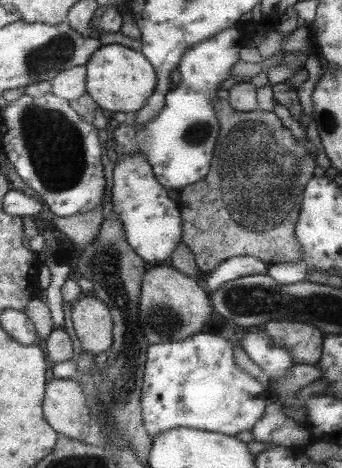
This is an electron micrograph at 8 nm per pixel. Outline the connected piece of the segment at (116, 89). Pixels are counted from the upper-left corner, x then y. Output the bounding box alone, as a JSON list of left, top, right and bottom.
[86,43,157,113]

